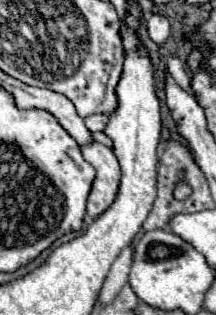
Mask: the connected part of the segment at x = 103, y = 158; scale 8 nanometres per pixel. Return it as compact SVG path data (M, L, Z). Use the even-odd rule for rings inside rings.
M98 142L82 148L84 158L96 168L96 180L92 184L92 192L88 196L88 216L98 218L102 210L108 210L118 196L120 182L120 166L114 152Z

